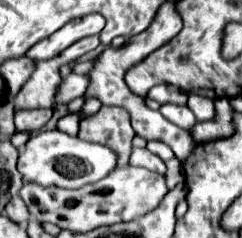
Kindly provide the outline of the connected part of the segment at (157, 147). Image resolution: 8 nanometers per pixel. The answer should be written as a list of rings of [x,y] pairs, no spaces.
[[[148,141],[148,149],[150,149],[154,155],[158,155],[160,159],[164,159],[164,161],[174,159],[174,151],[172,151],[166,143],[162,143],[162,141]]]

